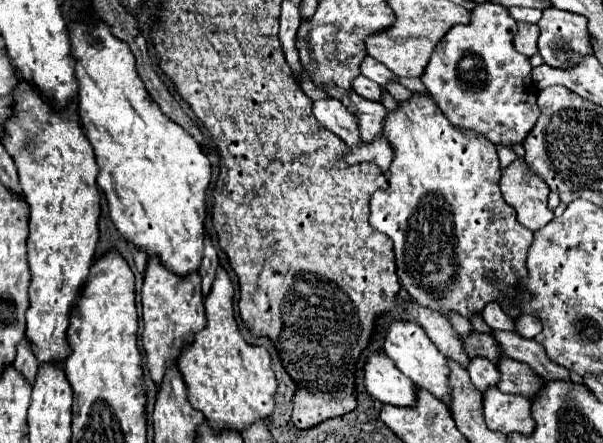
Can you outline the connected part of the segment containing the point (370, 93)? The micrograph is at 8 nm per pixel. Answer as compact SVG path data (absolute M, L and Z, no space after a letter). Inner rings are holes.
M356 77L354 79L354 91L358 93L358 95L362 95L362 97L366 97L366 99L370 99L370 101L382 101L382 87L380 85L376 85L374 81L370 81L370 79L366 79L366 77Z

